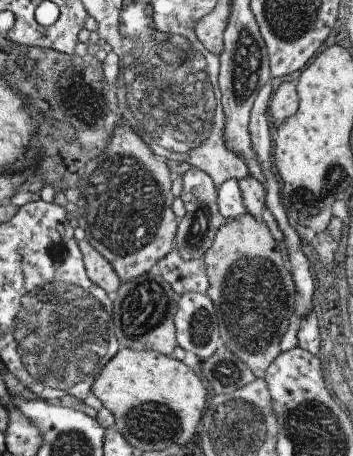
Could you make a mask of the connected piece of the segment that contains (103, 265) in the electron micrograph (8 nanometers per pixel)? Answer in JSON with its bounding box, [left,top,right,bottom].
[78,238,121,296]

